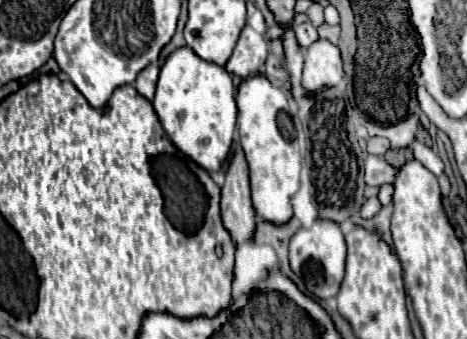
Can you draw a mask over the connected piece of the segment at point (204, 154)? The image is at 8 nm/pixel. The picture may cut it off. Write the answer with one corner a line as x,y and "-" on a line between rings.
189,47
173,51
161,67
153,109
165,133
181,153
209,173
221,169
233,143
237,115
235,87
223,67
201,61

